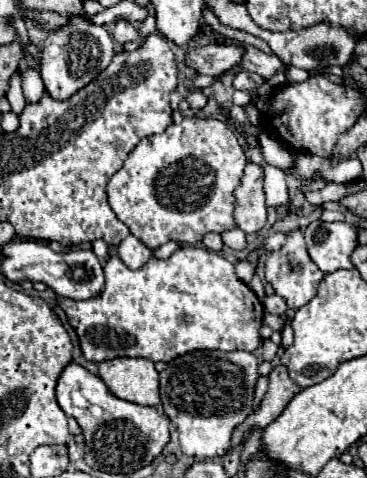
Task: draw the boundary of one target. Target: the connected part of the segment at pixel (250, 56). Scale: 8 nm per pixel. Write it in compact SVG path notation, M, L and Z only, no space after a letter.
M226 40L226 44L242 44L246 48L246 54L240 62L242 68L248 70L248 72L260 74L264 80L270 80L278 70L282 70L284 74L288 72L288 66L276 54L264 54L262 50L250 46L250 44L238 42L238 40Z

